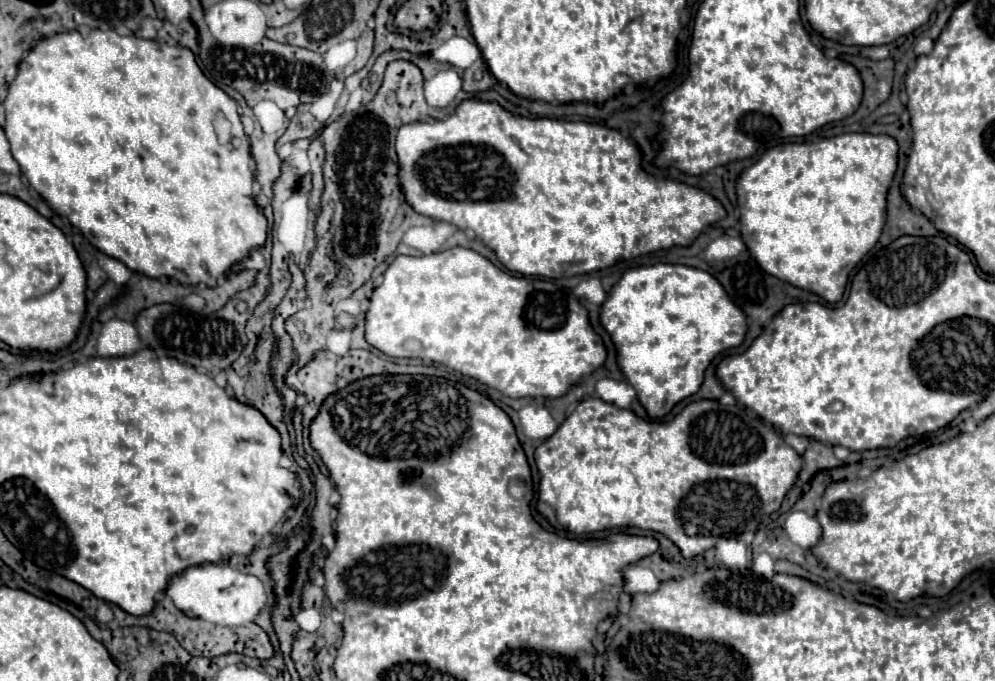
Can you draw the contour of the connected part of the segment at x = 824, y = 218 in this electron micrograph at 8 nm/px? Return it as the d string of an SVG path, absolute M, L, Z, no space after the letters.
M844 133L844 135L830 137L830 139L822 139L818 143L784 143L784 145L776 145L776 147L764 151L760 161L756 165L748 167L738 177L738 183L736 183L738 205L740 205L740 221L742 221L742 239L746 241L748 251L752 253L752 257L760 263L760 267L766 273L770 273L770 275L774 275L782 281L788 281L788 283L792 283L800 289L808 289L808 291L820 295L822 299L826 299L828 303L838 303L844 297L850 273L862 261L862 257L876 245L876 241L882 235L884 219L886 219L886 205L888 205L888 191L890 191L890 183L896 175L896 169L898 169L898 141L890 135Z

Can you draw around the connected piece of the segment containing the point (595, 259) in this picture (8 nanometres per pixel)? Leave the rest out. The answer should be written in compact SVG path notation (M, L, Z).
M476 99L462 101L454 115L450 115L444 121L436 123L412 123L412 125L402 125L396 137L396 151L400 157L400 183L404 185L404 195L408 197L408 203L416 209L416 213L434 217L438 221L448 221L454 223L458 229L472 229L484 245L494 249L496 257L500 263L516 273L522 273L526 277L548 277L548 279L558 279L558 277L574 277L574 275L586 275L592 271L600 271L606 267L616 265L618 261L628 261L638 255L646 255L652 251L660 249L670 249L670 247L690 247L694 239L712 223L718 223L720 219L726 217L726 211L722 203L712 197L710 193L690 187L680 181L668 181L668 179L658 179L642 169L640 163L640 149L628 141L620 131L596 125L596 123L584 123L584 121L560 121L560 119L524 119L524 117L514 117L512 113L504 111L498 103L484 103Z

